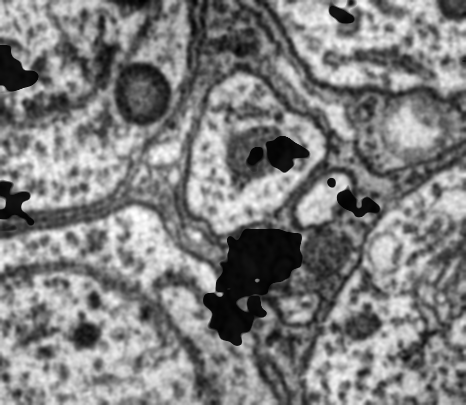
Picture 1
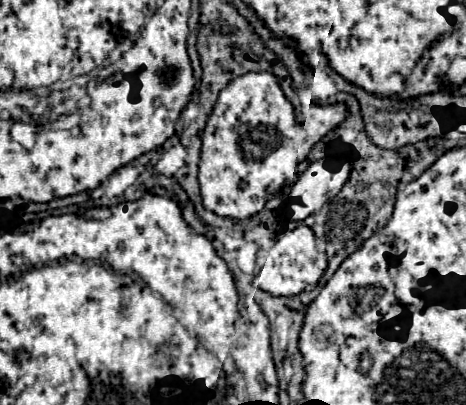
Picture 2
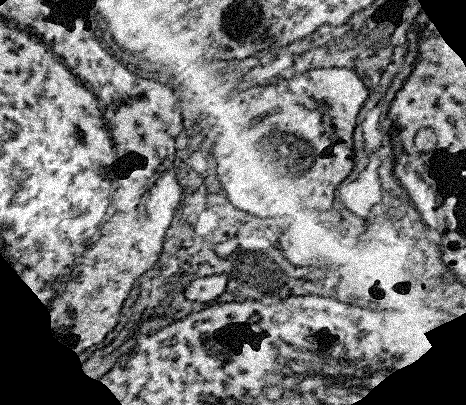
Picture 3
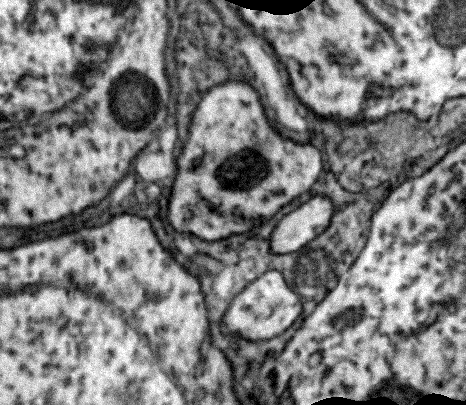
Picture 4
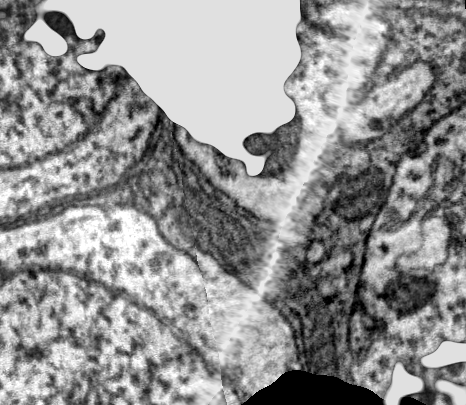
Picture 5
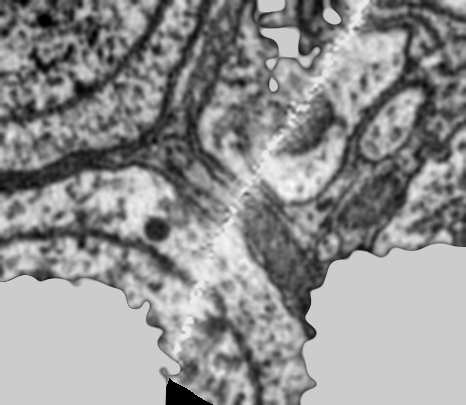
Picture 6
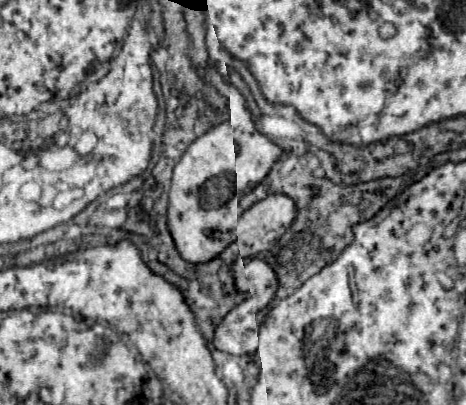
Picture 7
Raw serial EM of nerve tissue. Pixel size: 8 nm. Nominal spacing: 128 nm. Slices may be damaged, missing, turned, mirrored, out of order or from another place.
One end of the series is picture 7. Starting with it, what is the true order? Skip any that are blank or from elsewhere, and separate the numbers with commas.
7, 2, 4, 1, 3, 6, 5

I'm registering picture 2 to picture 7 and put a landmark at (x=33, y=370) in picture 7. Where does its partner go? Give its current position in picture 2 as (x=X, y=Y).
(x=59, y=332)

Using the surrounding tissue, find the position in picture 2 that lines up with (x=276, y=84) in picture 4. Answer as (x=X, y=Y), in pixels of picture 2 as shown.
(x=308, y=60)

